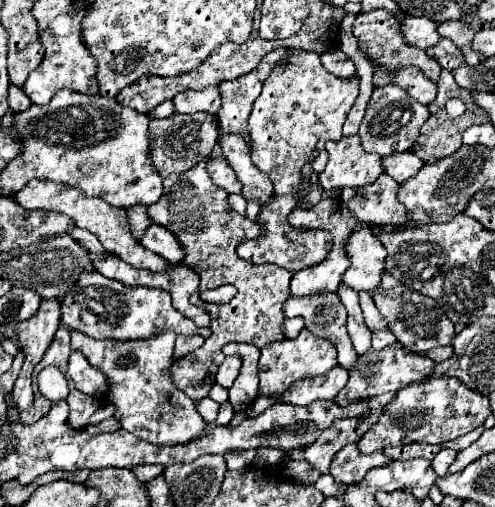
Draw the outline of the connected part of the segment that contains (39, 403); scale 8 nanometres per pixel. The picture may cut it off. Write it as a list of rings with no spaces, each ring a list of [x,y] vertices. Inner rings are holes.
[[[37,390],[35,392],[35,404],[33,404],[33,410],[29,410],[29,414],[25,414],[25,418],[21,418],[23,424],[35,424],[37,420],[41,420],[51,408],[51,402]]]

